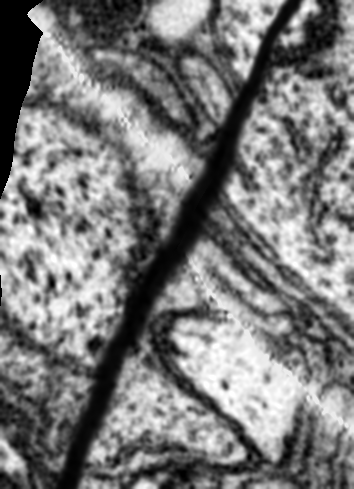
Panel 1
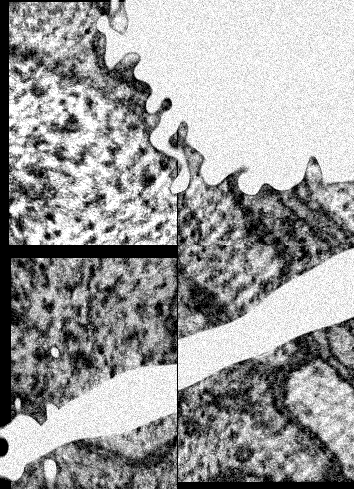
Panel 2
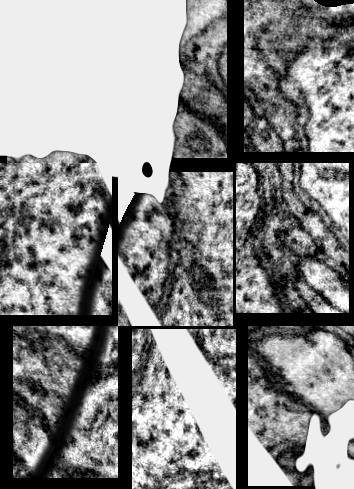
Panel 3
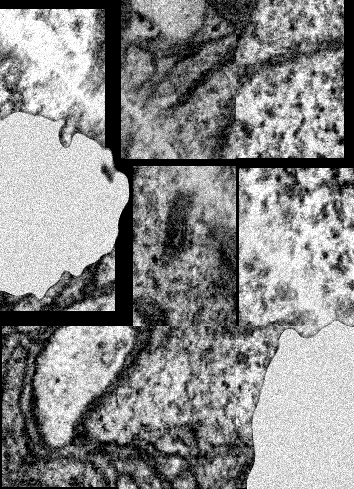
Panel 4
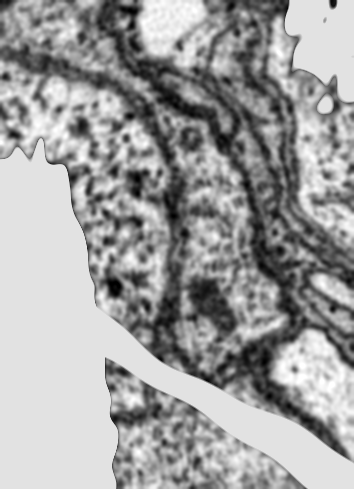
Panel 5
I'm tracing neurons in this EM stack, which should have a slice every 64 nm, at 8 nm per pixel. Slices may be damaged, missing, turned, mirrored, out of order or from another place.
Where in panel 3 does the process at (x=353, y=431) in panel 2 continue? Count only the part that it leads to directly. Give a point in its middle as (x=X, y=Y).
(x=319, y=370)

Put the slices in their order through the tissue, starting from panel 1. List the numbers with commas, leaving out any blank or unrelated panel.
1, 4, 3, 5, 2

